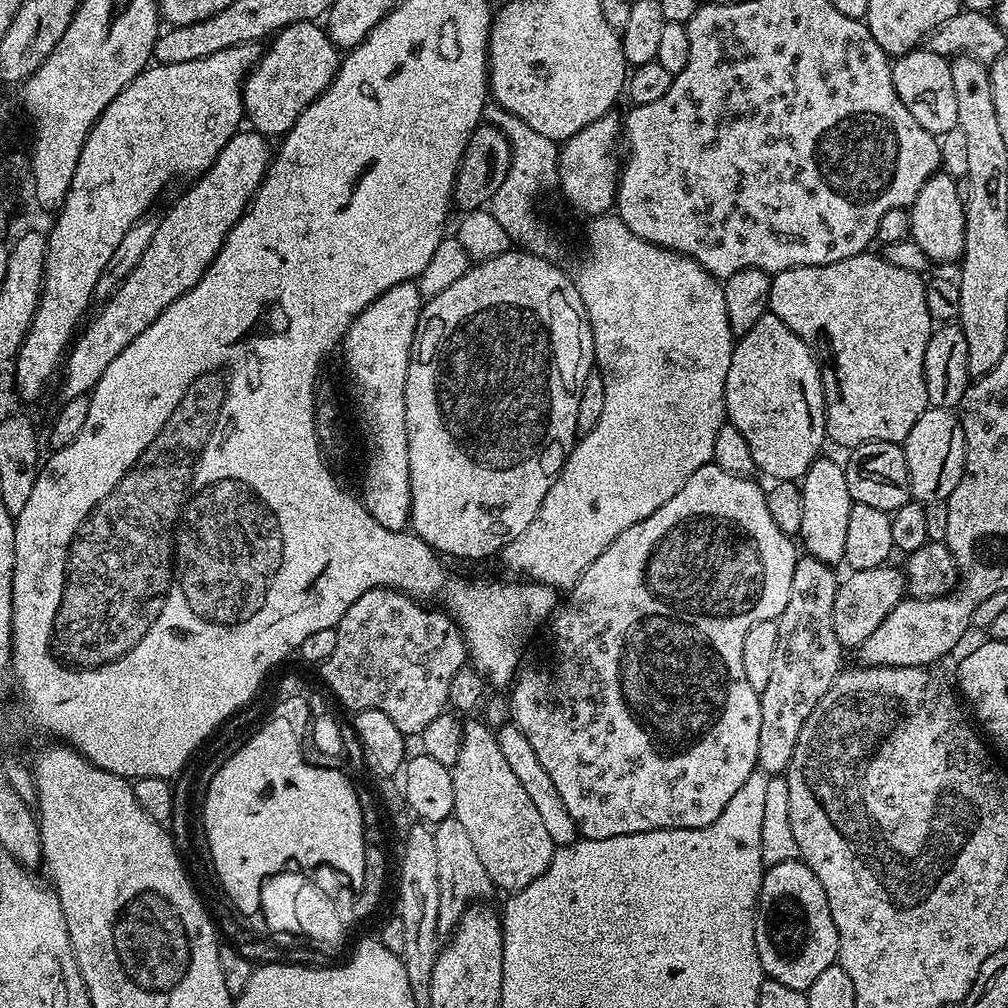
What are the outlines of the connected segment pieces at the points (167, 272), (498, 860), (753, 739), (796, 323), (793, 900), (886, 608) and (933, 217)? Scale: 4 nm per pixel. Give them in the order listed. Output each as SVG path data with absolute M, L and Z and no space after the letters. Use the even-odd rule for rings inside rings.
M255 130L236 132L222 146L216 161L189 192L180 196L180 201L160 216L158 230L142 254L142 262L120 287L103 301L100 313L79 333L71 345L63 365L64 381L60 384L61 401L79 396L88 396L96 383L106 374L106 366L165 312L179 296L186 294L204 276L220 247L226 242L228 232L244 216L253 196L260 191L260 183L268 173L268 166L274 159L269 141Z
M468 718L463 721L462 750L458 754L458 762L452 767L454 782L454 815L466 834L470 834L470 842L474 842L474 850L478 850L478 859L486 866L486 874L490 874L493 885L497 889L505 888L511 894L530 886L534 878L538 878L550 866L552 853L557 844L546 834L546 825L538 815L534 802L530 802L530 794L522 790L522 782L518 782L518 774L510 770L510 762L506 762L506 754L496 741L496 732L488 729L480 720Z
M707 464L694 470L694 474L686 478L686 486L682 486L682 490L678 490L670 502L658 506L650 518L642 518L642 522L634 522L634 526L622 530L622 534L618 534L618 538L614 538L614 542L610 542L610 546L606 546L606 550L602 550L602 554L598 554L598 558L586 566L584 573L570 589L572 597L557 607L550 621L556 652L564 660L554 661L549 668L525 667L511 685L511 723L516 724L518 730L526 734L526 742L534 746L534 754L538 754L538 762L542 762L542 770L550 774L558 790L558 798L566 802L566 810L570 810L570 818L574 818L577 833L585 840L667 828L710 826L710 822L714 822L714 818L726 810L726 802L730 802L730 798L742 790L746 778L757 771L758 730L762 730L762 710L760 693L750 686L742 667L742 641L750 626L776 620L782 610L786 610L798 548L793 537L778 530L774 518L770 518L765 489L760 489L754 481L747 476L726 474L726 470L717 464Z
M865 250L858 253L857 256L842 258L833 264L819 264L818 266L802 266L801 268L791 268L782 270L772 276L772 285L770 286L770 298L768 299L768 312L786 322L798 338L816 357L820 363L820 381L825 386L831 385L832 368L828 363L833 360L836 363L836 397L829 399L826 404L826 415L824 417L824 431L827 439L836 444L841 444L844 450L857 448L859 444L865 444L871 440L881 440L882 442L894 442L900 444L914 430L914 422L927 410L930 405L928 395L926 394L926 378L924 377L924 359L926 358L926 346L928 340L932 337L934 321L930 318L930 310L926 310L926 290L925 281L921 273L902 270L902 266L894 266L886 262L883 255L876 254L871 256L871 251Z
M797 858L779 862L765 871L760 901L756 903L756 945L765 977L802 993L807 993L808 987L814 978L818 978L818 974L822 974L822 970L837 963L840 955L838 930L834 926L834 918L830 918L830 902L826 902L826 890L822 890L822 882L818 882L814 870L810 870L803 860Z
M881 566L870 570L849 571L848 577L840 580L840 585L834 598L834 610L832 611L832 625L834 634L838 638L840 647L845 650L856 650L878 626L882 624L882 618L894 610L906 596L906 581L903 571L899 567L888 568Z
M937 170L932 177L918 190L918 198L910 205L910 215L912 218L912 235L910 237L915 244L922 246L922 254L928 256L929 261L935 264L948 264L959 261L964 255L964 206L962 199L962 188L958 185L957 177L946 174L943 170Z

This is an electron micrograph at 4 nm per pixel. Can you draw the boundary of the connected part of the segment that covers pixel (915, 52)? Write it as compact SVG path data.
M921 46L895 57L891 65L894 90L898 90L898 98L902 98L902 106L906 106L910 114L914 114L918 126L933 134L956 127L958 102L954 99L954 82L950 78L952 65L949 57L939 56L926 46Z

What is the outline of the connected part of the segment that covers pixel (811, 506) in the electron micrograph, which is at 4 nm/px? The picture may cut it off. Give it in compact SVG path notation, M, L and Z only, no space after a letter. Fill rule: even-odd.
M818 458L802 478L802 526L798 533L799 543L804 543L803 551L815 560L836 566L844 559L846 550L846 526L850 523L850 510L853 500L846 486L846 474L843 463L838 459L824 460ZM801 540L801 541L800 541Z

